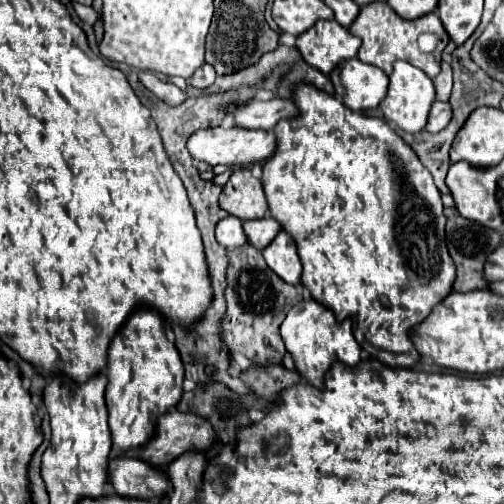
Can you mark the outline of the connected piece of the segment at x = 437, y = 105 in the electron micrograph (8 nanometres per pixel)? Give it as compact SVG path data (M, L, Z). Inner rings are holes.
M434 101L430 107L430 115L428 115L424 131L438 133L438 131L442 131L442 127L446 127L448 121L450 121L450 103Z

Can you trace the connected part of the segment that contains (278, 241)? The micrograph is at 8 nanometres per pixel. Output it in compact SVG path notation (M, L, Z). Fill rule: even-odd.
M280 231L274 241L262 251L266 263L270 265L272 271L276 271L278 277L282 277L286 283L300 283L300 273L302 273L302 263L296 251L294 239L286 233Z

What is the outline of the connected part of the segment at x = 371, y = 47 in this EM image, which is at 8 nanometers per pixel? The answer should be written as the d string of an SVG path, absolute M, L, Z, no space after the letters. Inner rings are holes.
M378 1L378 3L368 3L360 9L358 13L358 19L354 19L354 23L348 27L348 31L356 37L362 39L362 47L358 49L358 59L362 63L368 63L368 65L376 65L380 67L386 75L390 75L392 71L392 63L398 61L398 59L404 59L412 65L416 65L418 69L422 69L428 77L436 77L440 73L440 55L442 55L442 49L446 47L448 43L448 33L446 29L442 27L442 21L436 13L426 13L418 19L402 19L398 17L392 7L384 1ZM420 33L434 33L438 37L438 45L432 53L422 53L420 47L418 47L418 35Z

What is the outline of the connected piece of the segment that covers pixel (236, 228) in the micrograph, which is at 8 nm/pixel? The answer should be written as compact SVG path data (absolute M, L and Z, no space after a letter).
M232 215L222 219L222 223L218 223L218 227L216 227L216 239L226 249L242 247L248 241L246 235L244 235L244 229L242 229L242 221L238 217L232 217Z

